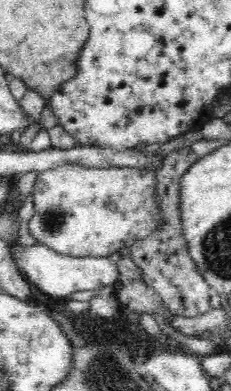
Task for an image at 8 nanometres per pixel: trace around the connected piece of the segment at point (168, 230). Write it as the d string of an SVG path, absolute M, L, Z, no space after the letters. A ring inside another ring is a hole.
M191 146L171 151L164 159L164 165L156 171L157 195L163 212L163 225L141 241L130 247L133 262L142 269L144 282L165 301L165 308L173 316L200 317L211 308L212 287L198 270L191 257L182 228L180 212L181 176L199 159Z

